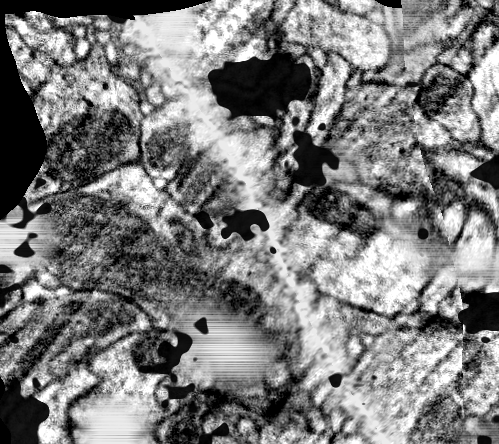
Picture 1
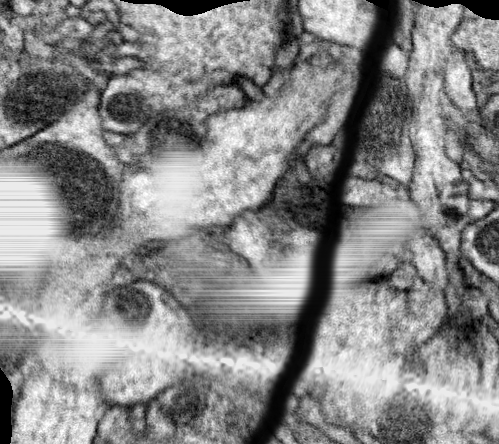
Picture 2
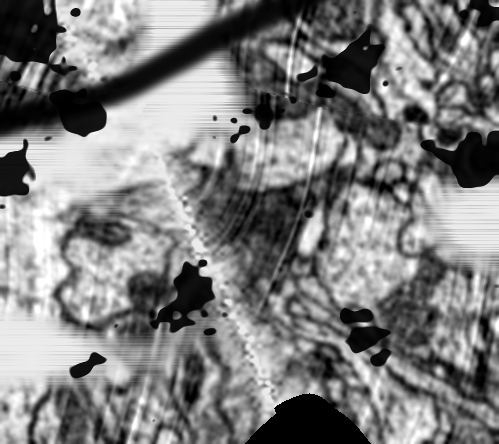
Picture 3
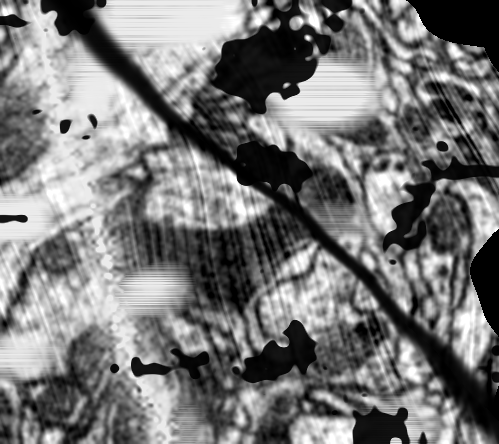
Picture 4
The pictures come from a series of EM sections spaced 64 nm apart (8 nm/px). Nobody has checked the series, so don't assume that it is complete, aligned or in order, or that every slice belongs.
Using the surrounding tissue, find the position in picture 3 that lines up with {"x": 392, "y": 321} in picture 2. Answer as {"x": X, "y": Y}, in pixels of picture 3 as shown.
{"x": 404, "y": 228}

